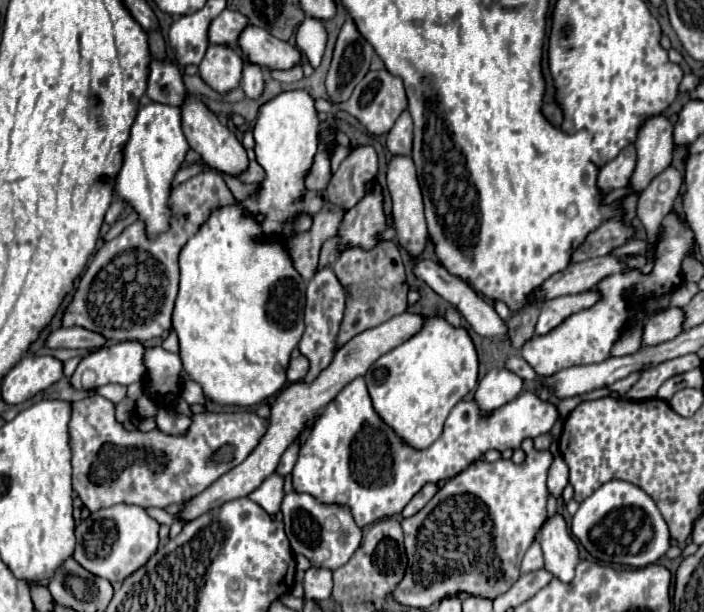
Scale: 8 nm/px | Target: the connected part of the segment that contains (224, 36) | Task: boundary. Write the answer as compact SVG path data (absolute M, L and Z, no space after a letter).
M225 9L209 27L209 41L213 45L223 45L223 43L237 43L241 31L249 27L249 19L239 13Z

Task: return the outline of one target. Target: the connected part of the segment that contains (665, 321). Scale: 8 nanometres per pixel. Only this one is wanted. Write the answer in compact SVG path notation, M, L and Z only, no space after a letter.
M669 307L665 311L659 311L645 323L643 345L659 345L677 337L683 331L681 327L683 321L685 321L685 311L679 307Z

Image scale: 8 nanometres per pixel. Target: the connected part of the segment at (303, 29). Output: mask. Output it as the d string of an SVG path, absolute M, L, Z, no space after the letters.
M307 17L299 29L297 29L297 47L307 55L309 63L313 67L319 67L321 57L325 53L325 43L327 43L327 33L321 21Z

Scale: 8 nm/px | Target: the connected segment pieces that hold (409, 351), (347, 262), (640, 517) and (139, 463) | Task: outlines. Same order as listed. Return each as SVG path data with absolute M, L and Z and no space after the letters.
M427 317L423 329L379 357L365 379L377 415L409 447L425 449L441 435L449 411L477 387L477 353L463 327Z
M381 241L375 249L347 249L339 255L333 273L339 283L347 291L345 315L341 321L341 329L337 335L337 347L341 349L353 335L367 331L369 327L377 327L389 321L395 315L401 315L407 309L407 281L405 281L405 265L403 255L393 241Z
M613 479L587 497L571 521L573 535L599 561L645 567L663 557L669 549L669 529L653 499L633 483Z
M93 395L73 403L73 419L69 421L69 445L71 445L71 465L73 465L73 489L89 511L99 511L117 503L129 503L139 507L161 507L171 503L181 503L199 495L221 475L243 463L249 453L265 435L269 421L261 419L255 411L235 411L235 413L199 413L183 437L163 435L153 429L149 433L125 431L121 423L115 421L115 407L105 397Z

